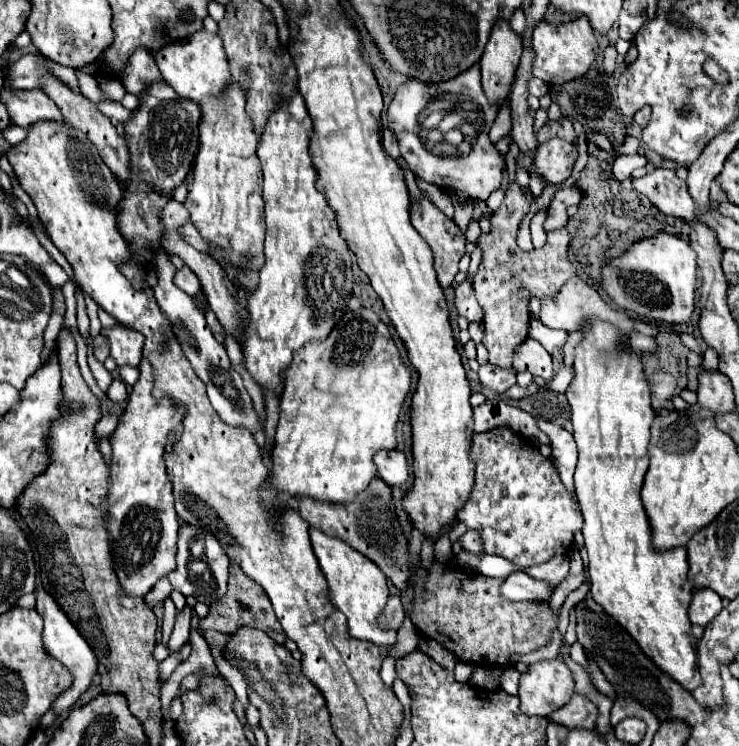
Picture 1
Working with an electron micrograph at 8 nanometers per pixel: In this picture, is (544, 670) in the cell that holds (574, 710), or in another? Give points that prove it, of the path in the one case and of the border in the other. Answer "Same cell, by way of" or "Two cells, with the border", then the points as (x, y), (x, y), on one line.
Two cells, with the border (548, 718), (549, 715), (553, 714), (553, 711), (556, 711), (557, 709), (564, 707), (573, 698), (573, 695), (576, 692)

